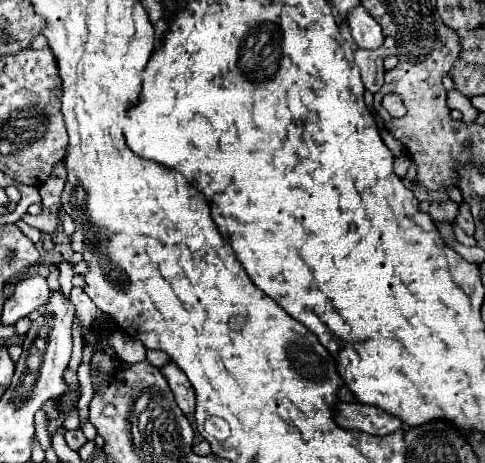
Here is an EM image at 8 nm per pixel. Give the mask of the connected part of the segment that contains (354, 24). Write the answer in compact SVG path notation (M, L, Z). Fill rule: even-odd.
M360 8L358 10L352 10L350 12L350 18L346 18L350 28L352 28L352 36L358 44L358 48L366 48L366 50L374 50L374 48L380 48L382 46L382 30L378 26L378 22L374 18L370 18L370 12L366 12L366 8Z

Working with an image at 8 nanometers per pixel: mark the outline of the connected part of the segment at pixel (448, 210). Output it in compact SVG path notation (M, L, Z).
M444 200L444 202L420 202L420 210L430 214L434 222L454 222L456 214L458 214L460 204L454 200Z

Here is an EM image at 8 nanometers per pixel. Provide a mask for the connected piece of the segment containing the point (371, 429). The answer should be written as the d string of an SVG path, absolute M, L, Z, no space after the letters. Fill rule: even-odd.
M338 402L334 410L334 420L338 422L338 426L344 426L346 430L358 430L374 436L386 436L402 428L402 422L386 414L384 410L356 402Z

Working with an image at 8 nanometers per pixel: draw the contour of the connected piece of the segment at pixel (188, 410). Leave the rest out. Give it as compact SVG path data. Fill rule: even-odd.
M168 362L166 366L162 366L160 372L166 376L168 386L170 386L170 390L174 394L178 406L184 410L184 414L186 416L194 414L196 396L194 396L194 388L190 386L190 380L186 378L186 374L182 374L182 370L174 362Z

